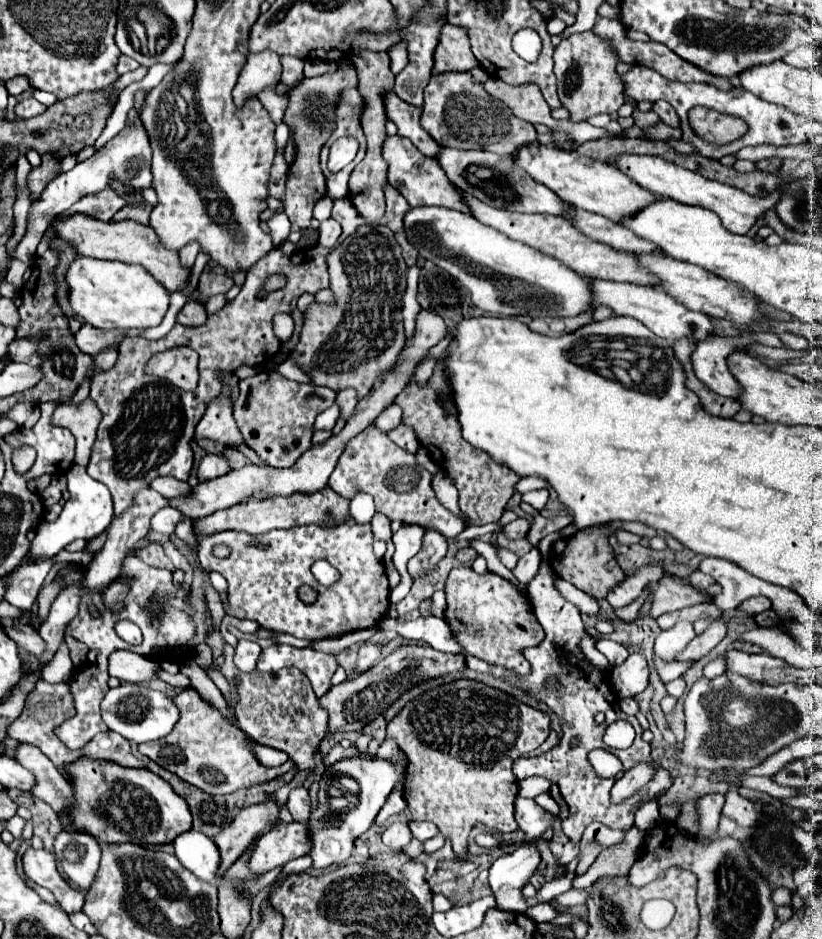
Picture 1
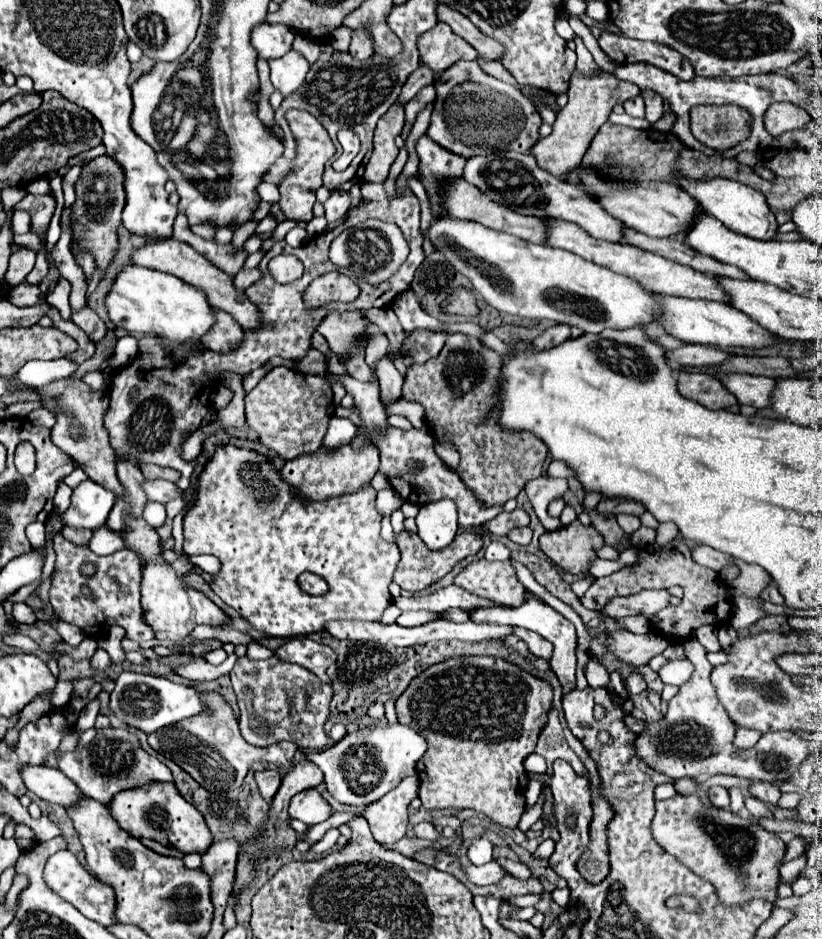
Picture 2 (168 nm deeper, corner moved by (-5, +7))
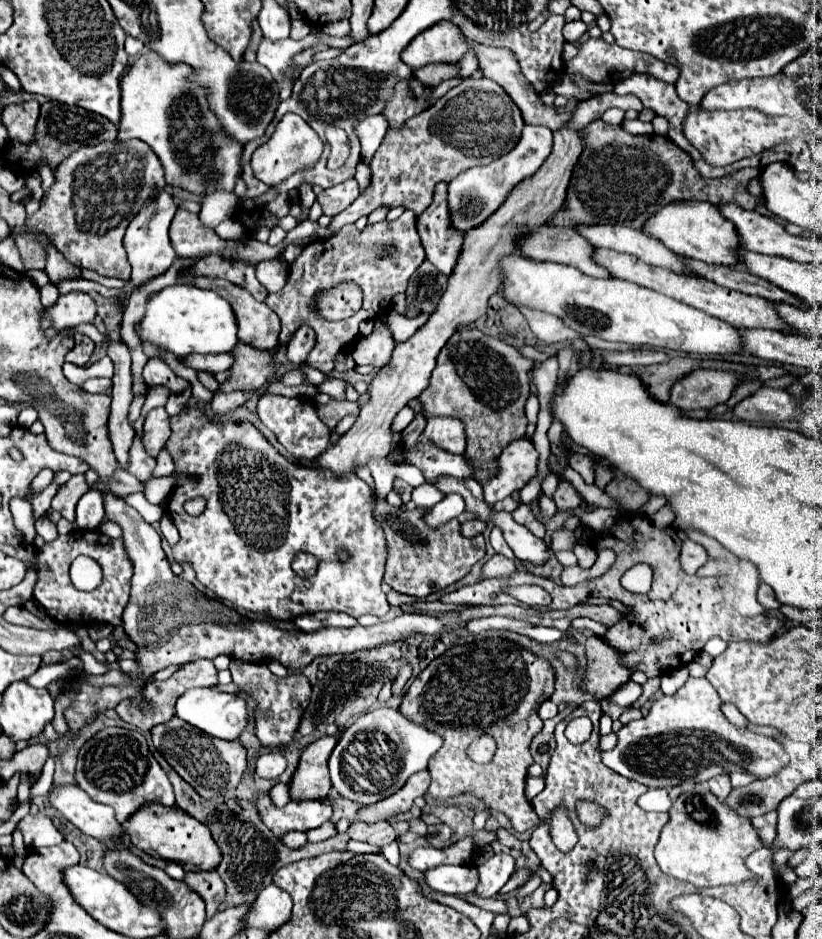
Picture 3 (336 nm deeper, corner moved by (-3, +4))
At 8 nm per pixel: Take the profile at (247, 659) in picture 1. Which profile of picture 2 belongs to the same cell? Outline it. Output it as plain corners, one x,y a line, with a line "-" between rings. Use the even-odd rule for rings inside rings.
253,640
253,642
247,644
247,654
245,656
251,658
251,660
255,660
255,658
269,658
269,656
273,656
273,652
265,644

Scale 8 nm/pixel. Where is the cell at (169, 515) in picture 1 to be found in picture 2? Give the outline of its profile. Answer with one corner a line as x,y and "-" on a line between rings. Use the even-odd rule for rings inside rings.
147,502
147,508
143,512
143,518
147,520
147,524
151,524
153,528
159,528
165,524
165,518
167,518
167,512
165,512
165,506
163,504
157,504
157,502

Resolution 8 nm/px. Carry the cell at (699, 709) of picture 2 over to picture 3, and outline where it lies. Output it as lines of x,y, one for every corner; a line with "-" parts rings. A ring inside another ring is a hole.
689,677
687,683
677,693
661,695
659,699
655,699
647,717
623,725
617,733
615,749
601,753
601,759
609,769
613,769
615,773
631,781
637,781
645,787
663,787
663,789
681,785
691,777
693,781
709,781
711,777
717,777
721,773
733,773
733,771
749,771
759,779
775,775
779,767
785,765
789,759
785,749
771,737
755,735
747,729
735,727
733,723
727,721
727,717
721,713
719,707
721,707
721,699
713,689
713,685
707,679

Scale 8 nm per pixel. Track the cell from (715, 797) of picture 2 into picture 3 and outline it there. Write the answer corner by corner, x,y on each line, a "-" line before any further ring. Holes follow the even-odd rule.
717,775
709,781
709,787
713,791
713,795
717,795
719,801
725,801
725,795
729,795
731,791
731,781
729,781
729,775

